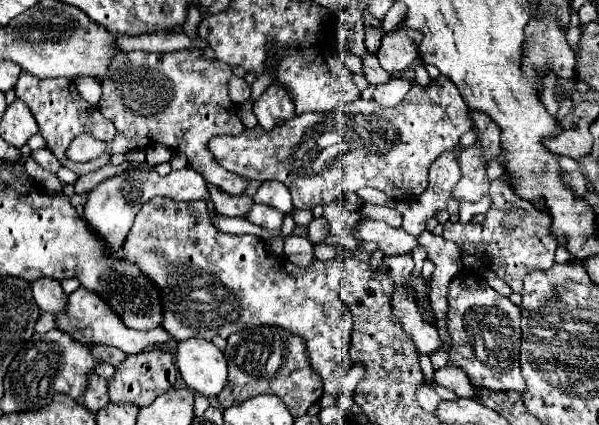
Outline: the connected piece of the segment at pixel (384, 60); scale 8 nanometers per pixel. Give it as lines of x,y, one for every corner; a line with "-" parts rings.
396,29
392,33
386,33
376,53
382,69
386,69
388,73
398,73
410,67
412,61
418,57
416,45
420,37
422,35
412,29

